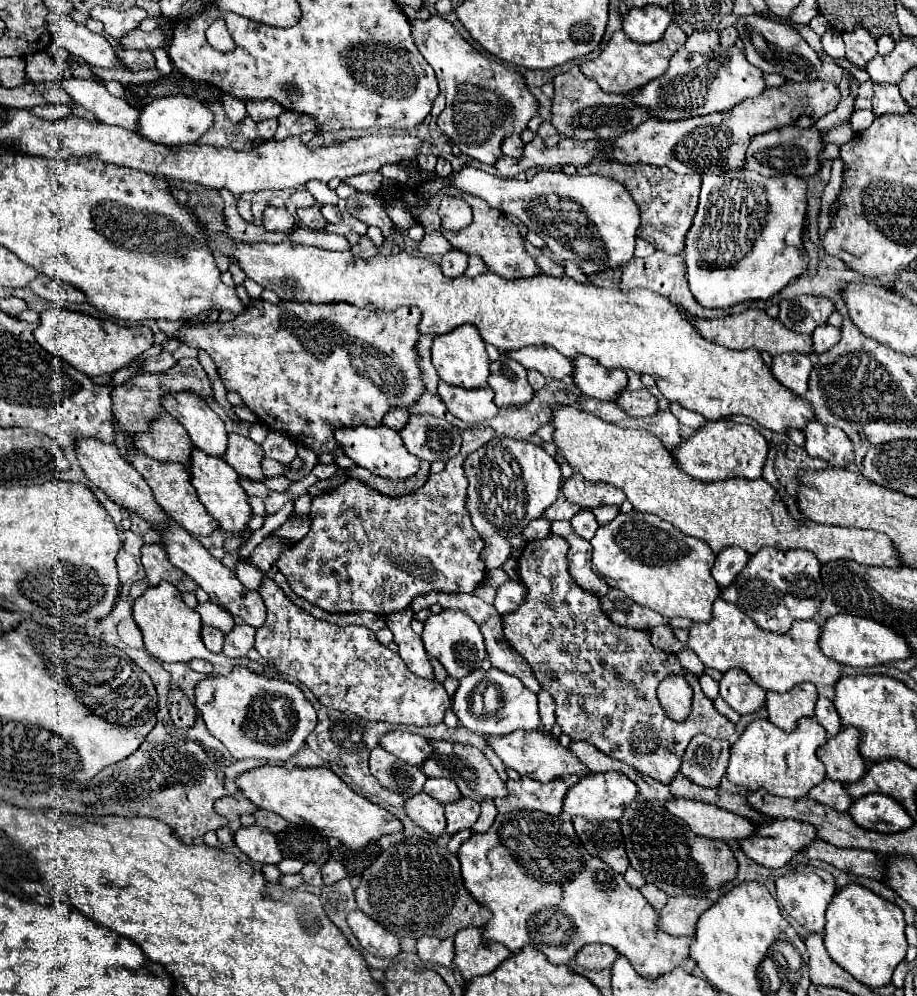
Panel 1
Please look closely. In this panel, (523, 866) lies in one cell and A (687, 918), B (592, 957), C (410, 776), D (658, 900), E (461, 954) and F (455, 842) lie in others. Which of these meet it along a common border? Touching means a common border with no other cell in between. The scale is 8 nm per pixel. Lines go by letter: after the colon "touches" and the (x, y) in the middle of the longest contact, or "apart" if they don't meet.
A: touches (667, 932)
B: touches (599, 943)
C: apart
D: touches (646, 901)
E: touches (495, 942)
F: touches (463, 842)

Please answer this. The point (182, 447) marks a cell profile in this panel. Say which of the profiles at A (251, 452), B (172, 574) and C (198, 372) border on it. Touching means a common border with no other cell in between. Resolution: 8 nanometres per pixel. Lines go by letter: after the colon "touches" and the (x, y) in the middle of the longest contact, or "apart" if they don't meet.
A: apart
B: apart
C: touches (151, 426)

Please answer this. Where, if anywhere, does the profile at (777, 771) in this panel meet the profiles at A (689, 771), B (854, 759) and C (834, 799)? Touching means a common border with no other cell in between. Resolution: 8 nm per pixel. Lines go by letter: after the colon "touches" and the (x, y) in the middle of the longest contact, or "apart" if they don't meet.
A: touches (728, 760)
B: touches (820, 759)
C: touches (816, 785)

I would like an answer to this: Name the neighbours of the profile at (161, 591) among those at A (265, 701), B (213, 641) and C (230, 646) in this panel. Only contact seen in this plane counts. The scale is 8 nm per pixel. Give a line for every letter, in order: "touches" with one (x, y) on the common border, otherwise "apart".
A: touches (250, 670)
B: touches (206, 646)
C: touches (233, 657)

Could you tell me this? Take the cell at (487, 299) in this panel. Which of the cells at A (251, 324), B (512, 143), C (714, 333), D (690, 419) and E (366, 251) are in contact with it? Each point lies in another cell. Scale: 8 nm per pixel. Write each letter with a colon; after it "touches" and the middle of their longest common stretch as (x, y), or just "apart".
A: touches (362, 307)
B: apart
C: touches (717, 342)
D: touches (690, 409)
E: touches (363, 258)

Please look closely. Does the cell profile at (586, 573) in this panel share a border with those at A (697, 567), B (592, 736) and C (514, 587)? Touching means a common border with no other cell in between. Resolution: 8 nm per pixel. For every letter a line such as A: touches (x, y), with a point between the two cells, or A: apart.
A: touches (593, 570)
B: touches (584, 588)
C: apart

